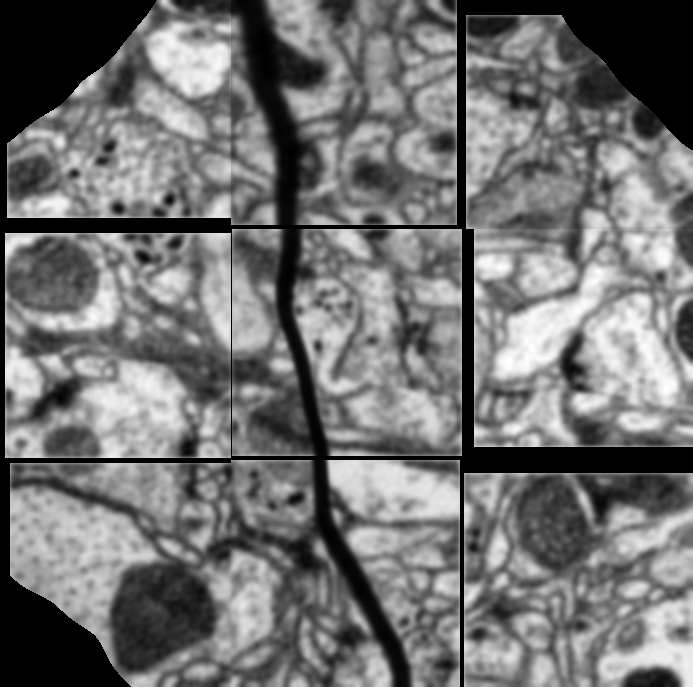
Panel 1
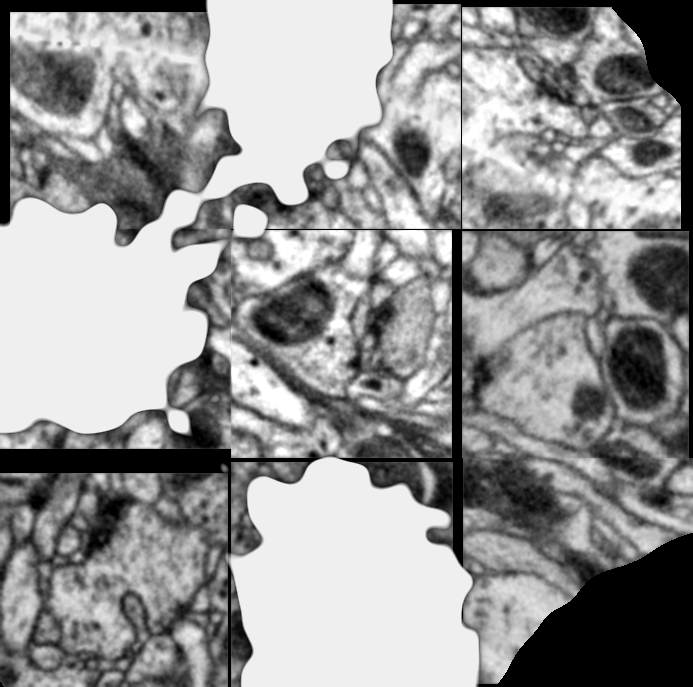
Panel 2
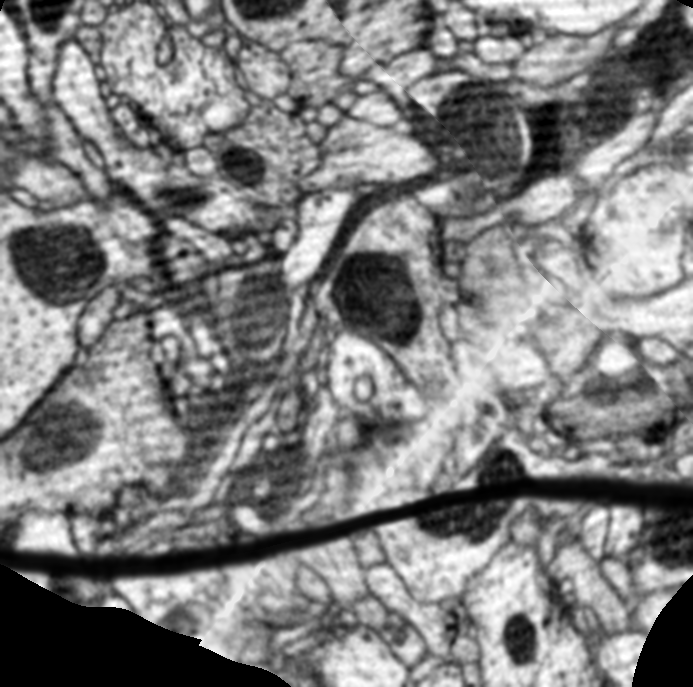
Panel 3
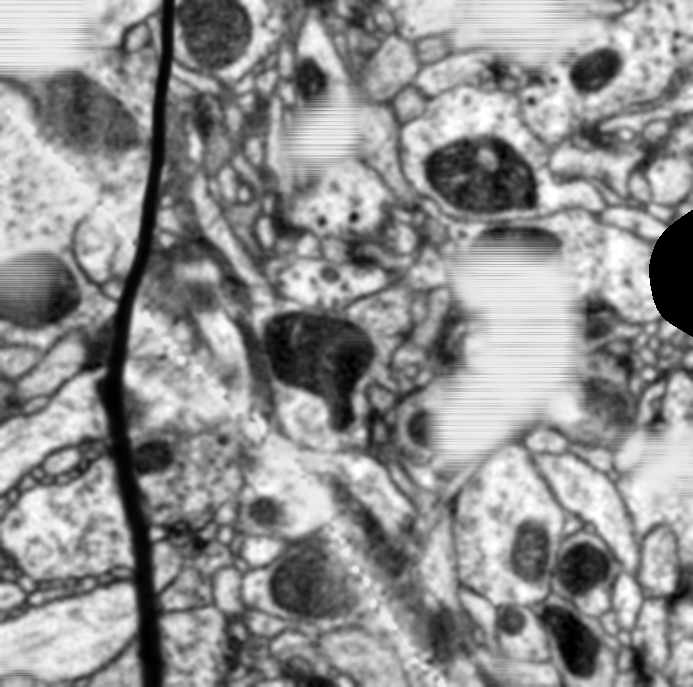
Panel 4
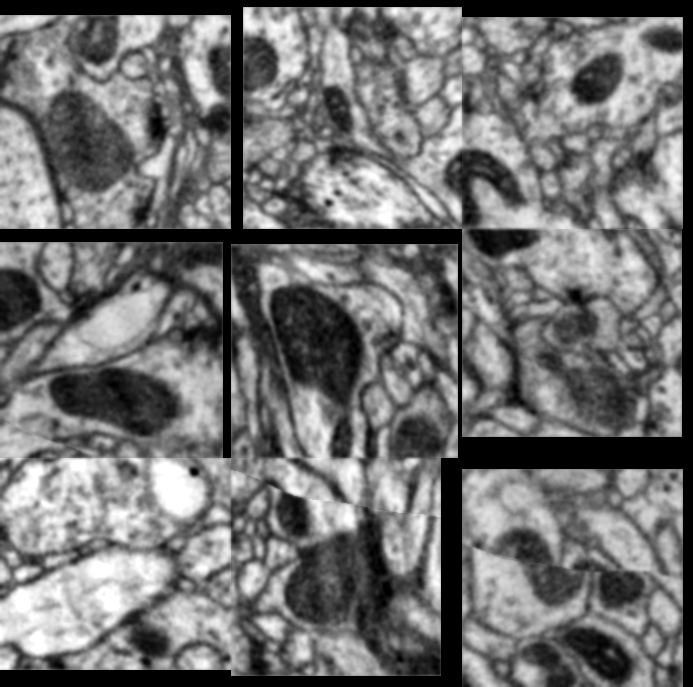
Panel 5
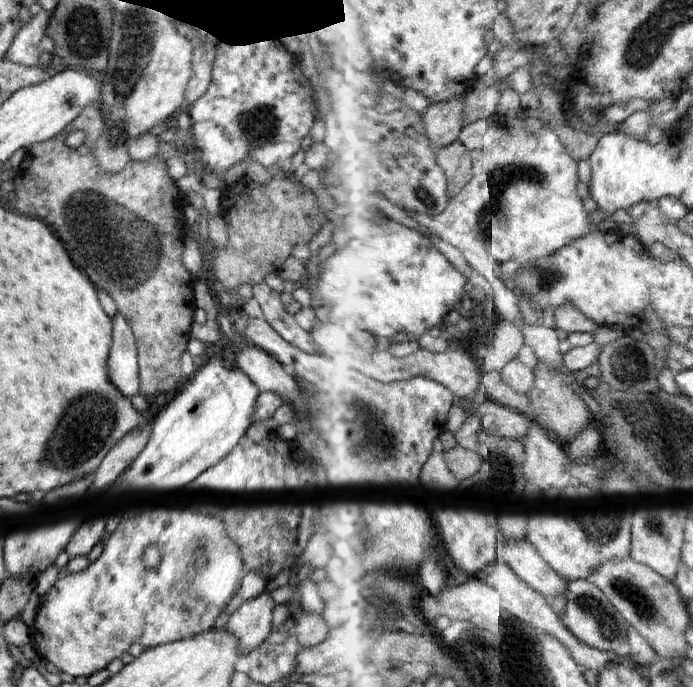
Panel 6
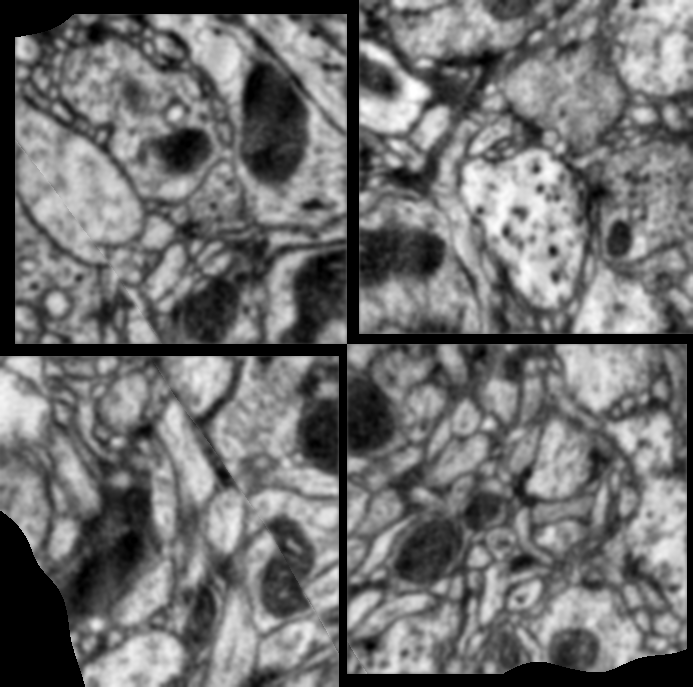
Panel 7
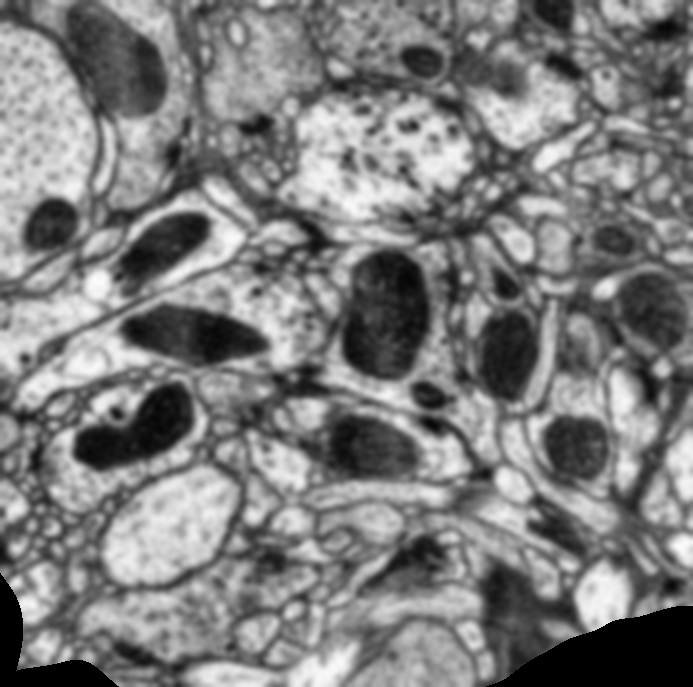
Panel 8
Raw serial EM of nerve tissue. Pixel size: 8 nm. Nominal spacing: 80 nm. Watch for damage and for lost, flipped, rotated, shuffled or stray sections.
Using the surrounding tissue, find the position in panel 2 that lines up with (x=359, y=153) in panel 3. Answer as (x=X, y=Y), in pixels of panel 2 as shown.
(x=302, y=441)

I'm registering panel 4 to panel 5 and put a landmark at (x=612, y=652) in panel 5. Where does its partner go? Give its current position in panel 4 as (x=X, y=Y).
(x=574, y=626)

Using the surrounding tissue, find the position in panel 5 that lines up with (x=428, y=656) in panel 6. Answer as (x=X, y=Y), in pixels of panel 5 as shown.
(x=355, y=654)

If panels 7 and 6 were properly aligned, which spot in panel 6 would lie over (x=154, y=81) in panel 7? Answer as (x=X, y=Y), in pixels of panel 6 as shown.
(x=109, y=572)

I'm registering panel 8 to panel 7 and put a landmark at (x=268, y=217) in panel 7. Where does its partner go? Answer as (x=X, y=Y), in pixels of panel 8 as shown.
(x=278, y=357)

